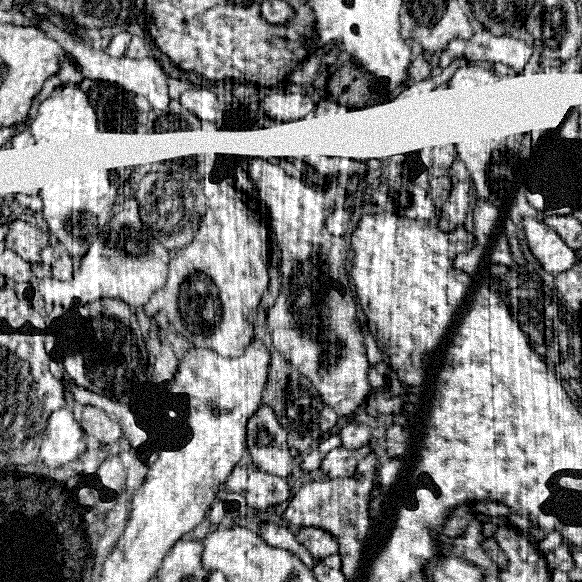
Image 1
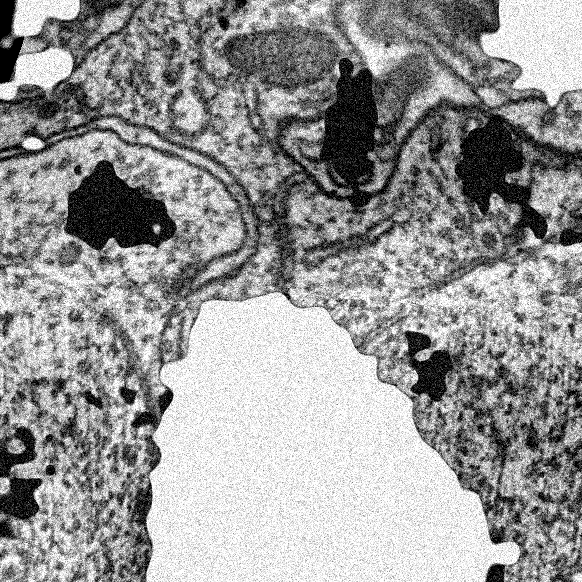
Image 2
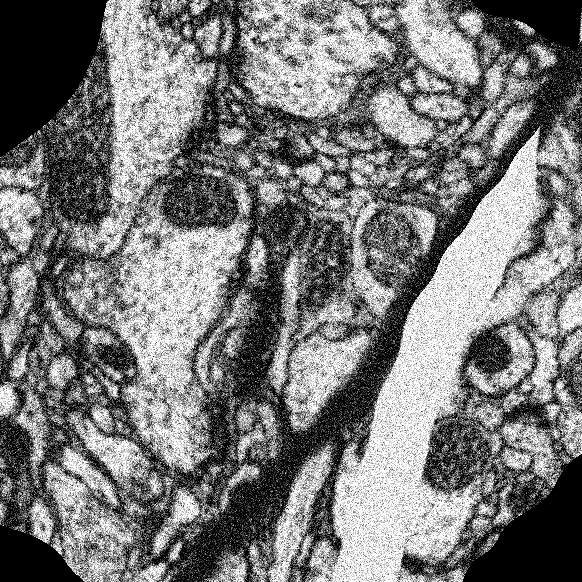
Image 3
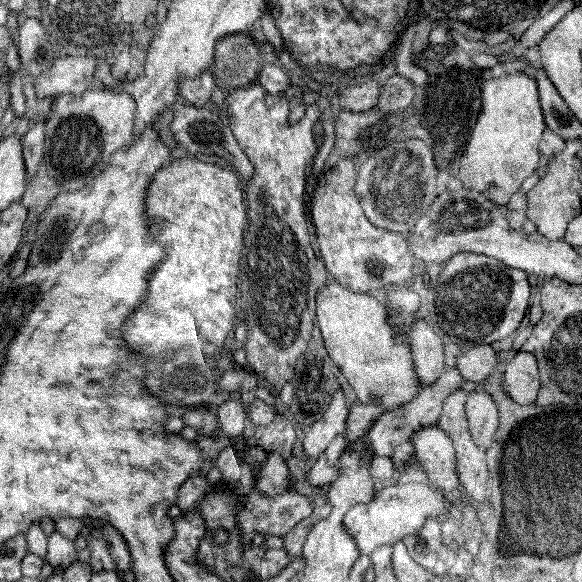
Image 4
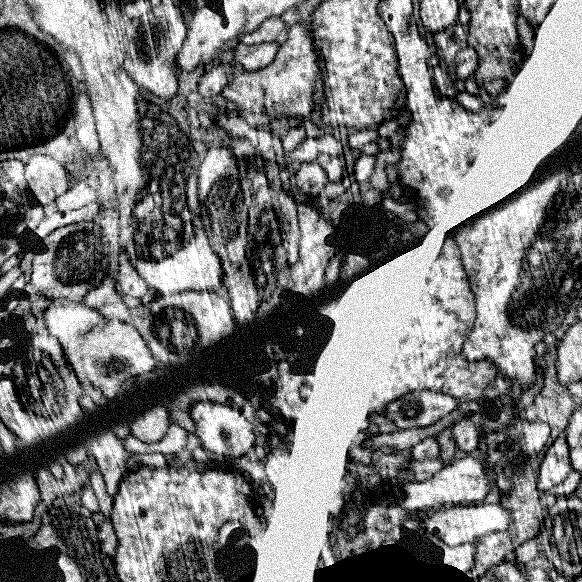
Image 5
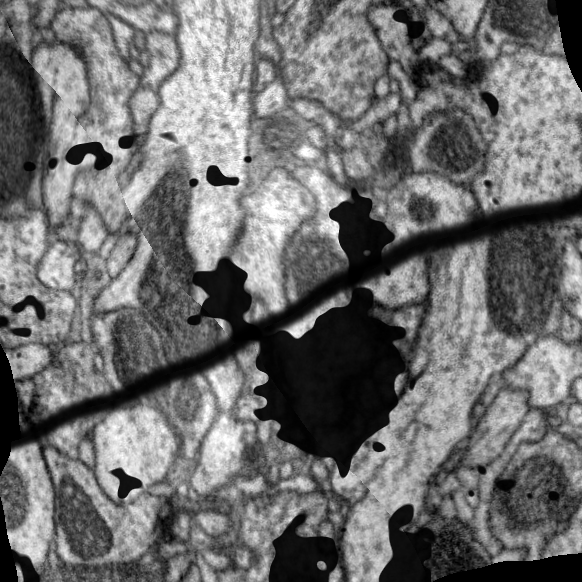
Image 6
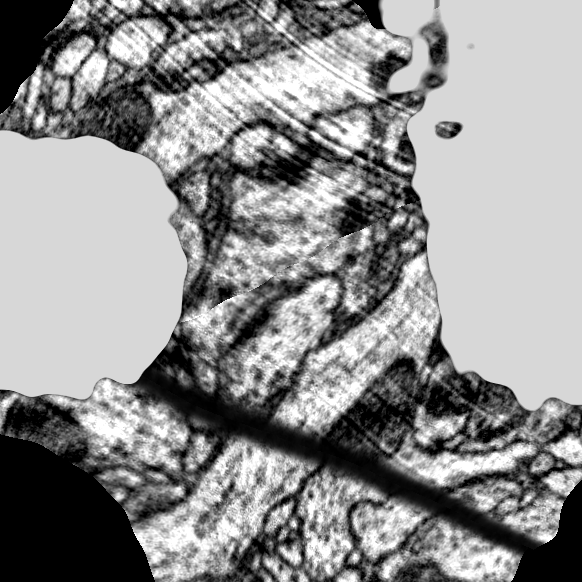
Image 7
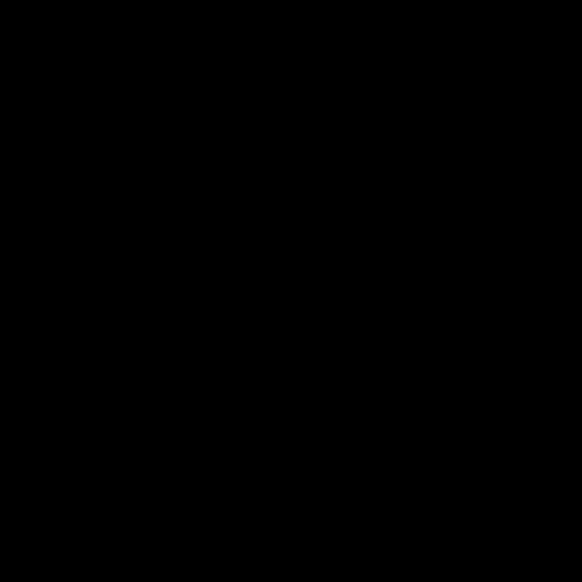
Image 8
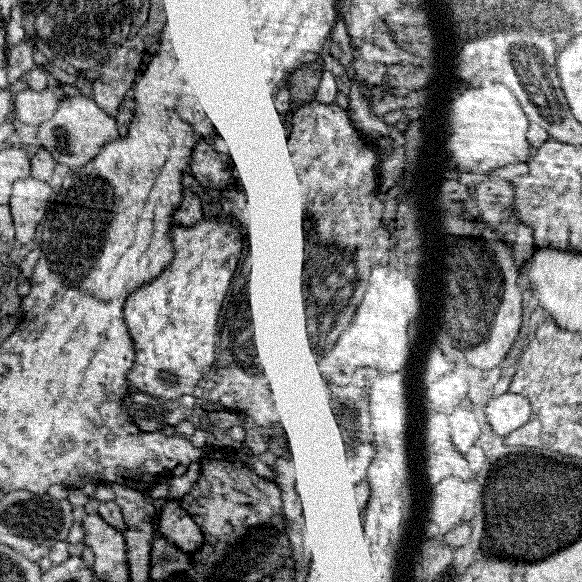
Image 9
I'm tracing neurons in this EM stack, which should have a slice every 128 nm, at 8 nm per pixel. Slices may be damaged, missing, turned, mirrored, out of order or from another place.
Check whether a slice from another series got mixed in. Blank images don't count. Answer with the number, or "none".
2

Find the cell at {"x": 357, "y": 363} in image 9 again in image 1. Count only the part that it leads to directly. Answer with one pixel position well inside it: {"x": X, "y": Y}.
{"x": 204, "y": 433}

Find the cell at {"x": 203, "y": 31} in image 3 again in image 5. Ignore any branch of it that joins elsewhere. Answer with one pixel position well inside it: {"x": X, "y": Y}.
{"x": 444, "y": 84}

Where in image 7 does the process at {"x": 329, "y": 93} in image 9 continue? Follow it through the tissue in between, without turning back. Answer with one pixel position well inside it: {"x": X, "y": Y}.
{"x": 340, "y": 138}

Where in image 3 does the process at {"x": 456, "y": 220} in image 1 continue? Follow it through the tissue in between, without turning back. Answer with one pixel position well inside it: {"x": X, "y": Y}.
{"x": 61, "y": 372}

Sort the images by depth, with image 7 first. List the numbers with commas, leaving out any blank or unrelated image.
7, 6, 9, 4, 1, 5, 3

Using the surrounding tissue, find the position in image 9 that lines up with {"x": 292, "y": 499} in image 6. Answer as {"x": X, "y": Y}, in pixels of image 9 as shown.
{"x": 371, "y": 70}

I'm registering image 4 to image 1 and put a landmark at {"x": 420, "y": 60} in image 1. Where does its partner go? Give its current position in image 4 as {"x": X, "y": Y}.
{"x": 170, "y": 24}

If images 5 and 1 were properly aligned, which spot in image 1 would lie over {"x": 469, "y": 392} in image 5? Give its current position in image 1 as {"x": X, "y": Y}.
{"x": 469, "y": 224}

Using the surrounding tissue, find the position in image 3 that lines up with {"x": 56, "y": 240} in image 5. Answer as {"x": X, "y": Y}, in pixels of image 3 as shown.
{"x": 519, "y": 355}

